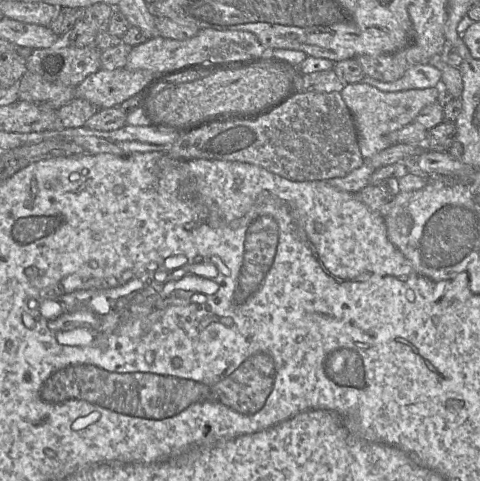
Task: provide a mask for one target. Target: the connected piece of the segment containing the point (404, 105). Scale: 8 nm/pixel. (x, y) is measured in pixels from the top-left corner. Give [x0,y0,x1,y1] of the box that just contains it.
[340,82,445,160]

